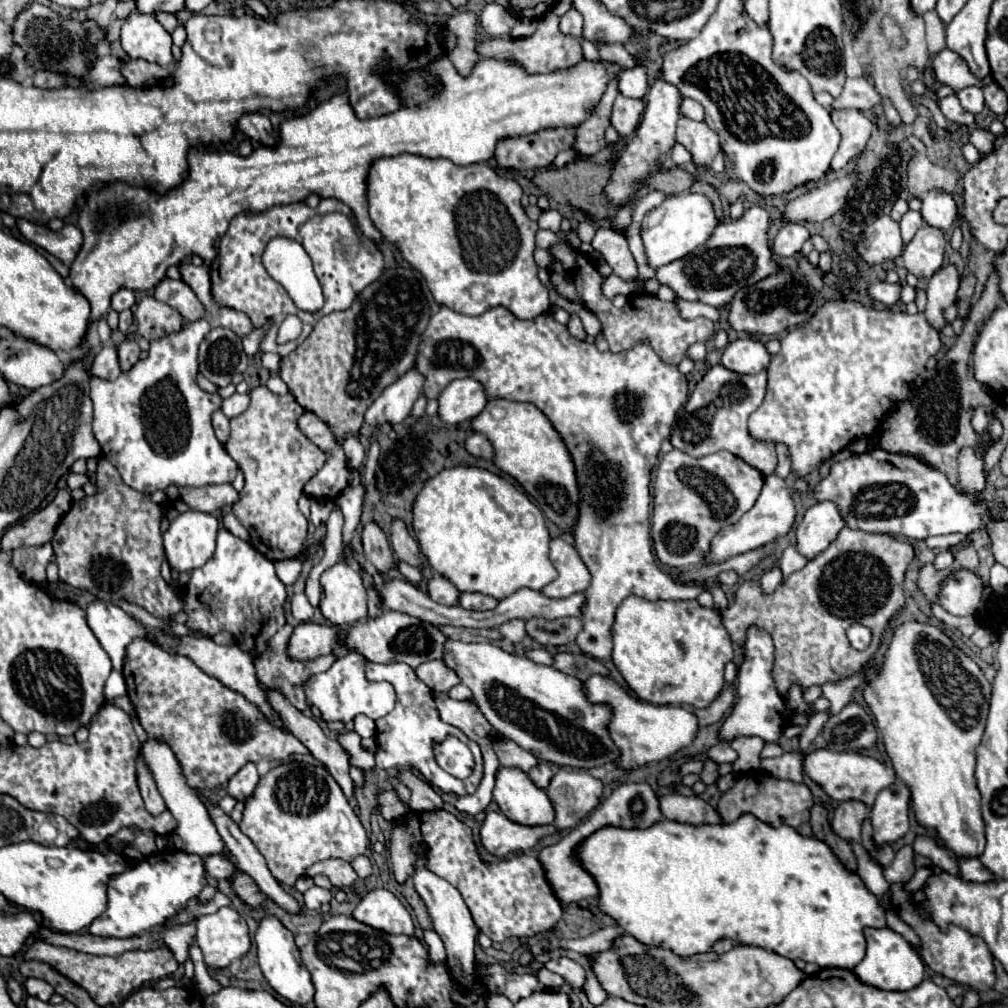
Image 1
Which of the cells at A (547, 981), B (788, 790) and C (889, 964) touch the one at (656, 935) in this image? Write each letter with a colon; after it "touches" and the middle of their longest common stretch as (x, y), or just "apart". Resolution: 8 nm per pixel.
A: apart
B: touches (762, 821)
C: touches (866, 941)

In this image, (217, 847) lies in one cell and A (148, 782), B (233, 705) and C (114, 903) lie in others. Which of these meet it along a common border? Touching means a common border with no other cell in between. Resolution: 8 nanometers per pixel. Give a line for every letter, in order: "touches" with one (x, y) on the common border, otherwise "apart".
A: touches (154, 780)
B: touches (177, 761)
C: touches (189, 852)

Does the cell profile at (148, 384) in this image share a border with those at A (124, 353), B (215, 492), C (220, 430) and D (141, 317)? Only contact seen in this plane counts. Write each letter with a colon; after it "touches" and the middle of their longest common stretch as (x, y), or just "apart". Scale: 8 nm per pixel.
A: touches (131, 366)
B: touches (196, 486)
C: touches (213, 428)
D: touches (170, 333)

